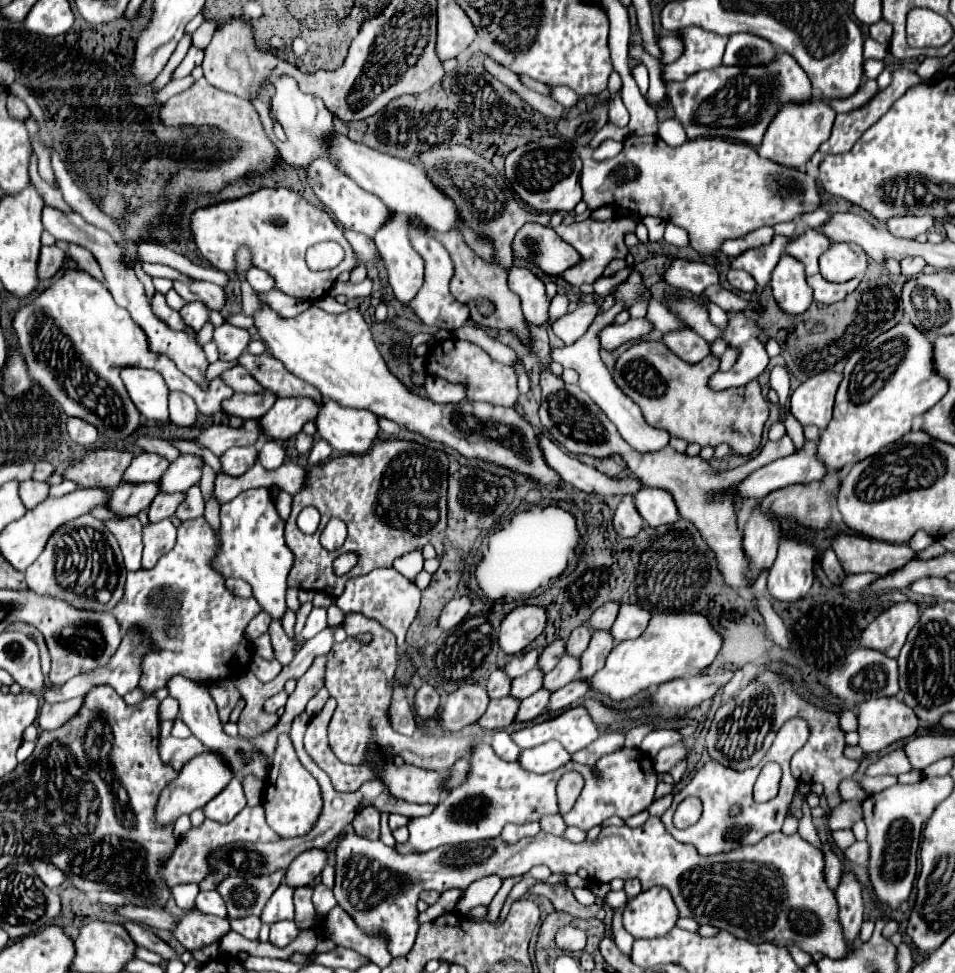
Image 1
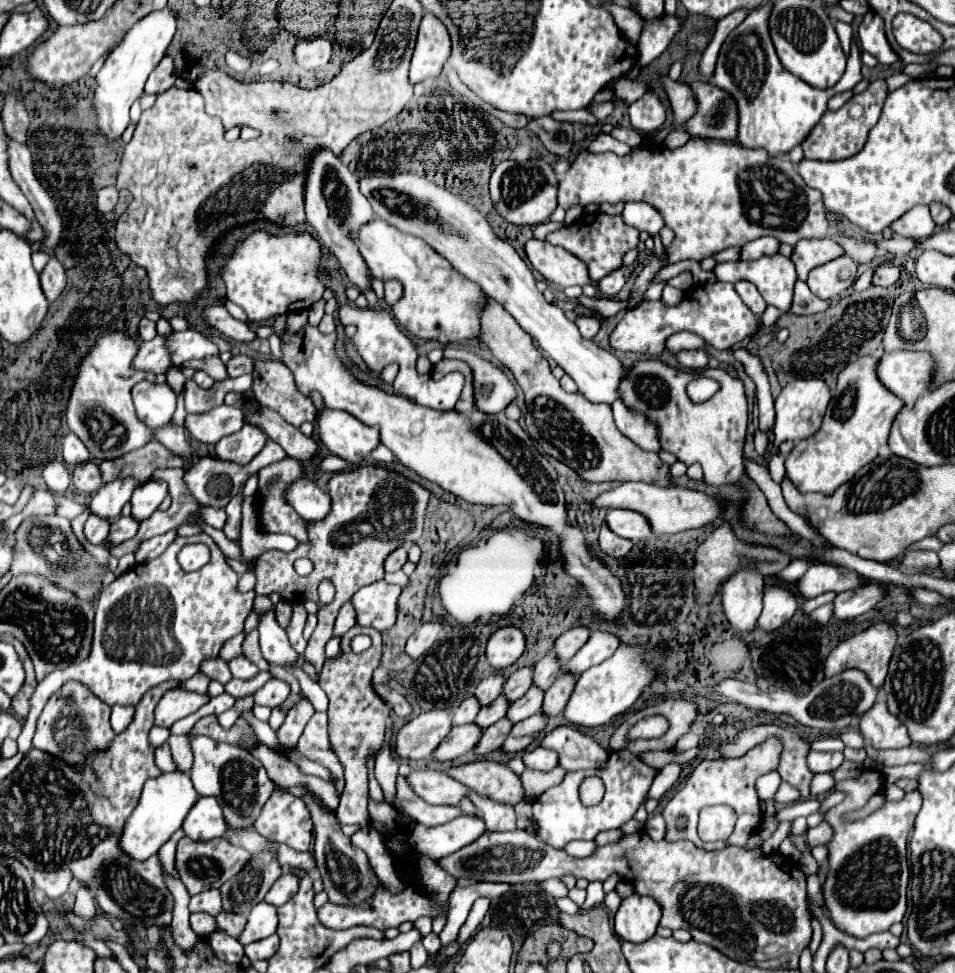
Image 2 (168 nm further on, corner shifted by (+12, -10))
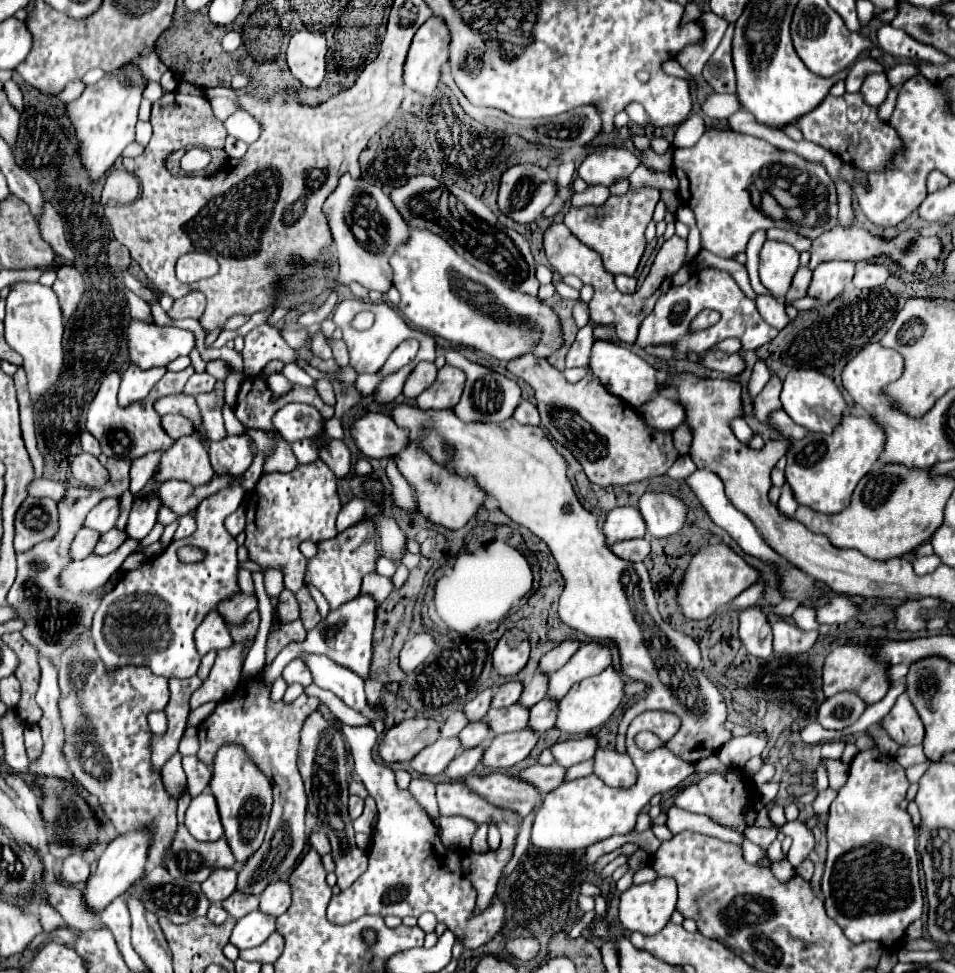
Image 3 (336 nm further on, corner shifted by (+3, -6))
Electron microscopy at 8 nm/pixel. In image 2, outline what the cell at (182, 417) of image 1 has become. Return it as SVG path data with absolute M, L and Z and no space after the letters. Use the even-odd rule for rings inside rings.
M167 423L165 427L161 427L161 429L155 431L155 437L157 437L159 443L163 443L173 453L183 455L187 461L191 459L191 451L189 451L189 445L187 445L187 439L185 439L185 433L183 433L181 425Z

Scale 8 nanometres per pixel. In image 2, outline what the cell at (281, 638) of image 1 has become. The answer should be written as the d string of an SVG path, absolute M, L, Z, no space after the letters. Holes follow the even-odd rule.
M251 631L247 637L245 637L245 643L243 643L243 655L253 661L261 671L269 671L269 663L263 659L261 655L261 649L259 649L259 635L257 631Z

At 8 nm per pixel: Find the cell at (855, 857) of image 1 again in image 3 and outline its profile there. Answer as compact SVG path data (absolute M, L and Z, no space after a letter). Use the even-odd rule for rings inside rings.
M800 819L798 821L788 821L784 827L784 835L792 837L792 847L788 851L788 861L792 867L798 867L808 853L814 849L814 833L808 829Z

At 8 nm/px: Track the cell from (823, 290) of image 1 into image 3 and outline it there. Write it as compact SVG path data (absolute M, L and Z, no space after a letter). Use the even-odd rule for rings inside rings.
M800 267L800 269L796 271L796 275L794 275L794 279L792 279L792 285L790 285L790 289L788 289L786 299L788 299L788 301L794 301L794 299L806 297L806 289L808 289L810 281L812 281L812 271L810 271L808 267Z

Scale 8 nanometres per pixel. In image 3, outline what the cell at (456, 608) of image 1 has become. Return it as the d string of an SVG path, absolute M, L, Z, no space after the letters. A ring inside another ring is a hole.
M430 633L412 635L400 651L400 669L406 673L414 671L420 663L426 661L426 657L432 653L434 647L436 647L436 643Z

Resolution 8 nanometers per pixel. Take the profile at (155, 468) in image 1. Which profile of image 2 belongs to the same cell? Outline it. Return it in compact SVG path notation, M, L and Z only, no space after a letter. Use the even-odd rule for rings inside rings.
M123 477L123 479L115 479L115 481L107 483L93 495L91 507L89 507L91 513L95 513L99 517L107 517L107 519L117 519L121 515L123 505L129 503L133 491L139 485L141 483L135 483L135 479L131 479L131 477Z

